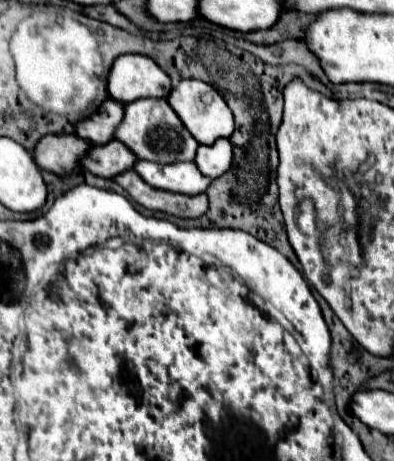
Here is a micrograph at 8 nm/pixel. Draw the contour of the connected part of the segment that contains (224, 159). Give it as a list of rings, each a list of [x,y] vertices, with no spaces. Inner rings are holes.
[[[227,138],[217,140],[213,146],[199,146],[195,164],[203,176],[219,178],[231,168],[231,144]]]

